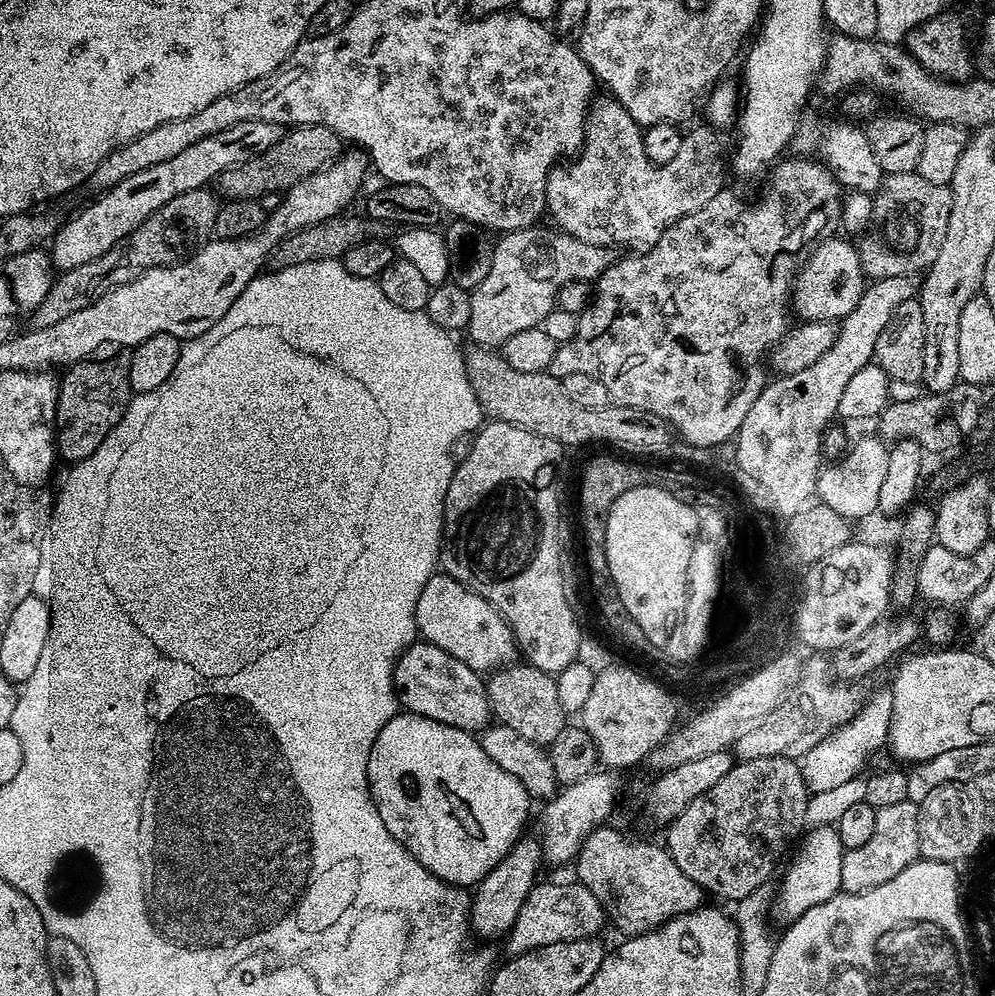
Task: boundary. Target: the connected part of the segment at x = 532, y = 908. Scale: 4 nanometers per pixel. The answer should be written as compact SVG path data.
M579 882L572 884L537 883L530 890L526 902L518 914L514 926L506 937L509 957L520 956L523 952L534 950L538 946L550 946L554 942L586 940L597 935L603 924L606 924L604 907Z

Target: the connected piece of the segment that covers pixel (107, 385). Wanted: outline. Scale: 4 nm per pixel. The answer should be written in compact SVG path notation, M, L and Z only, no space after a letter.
M124 350L117 352L120 352L117 356L108 356L105 360L96 360L100 358L79 360L65 371L68 373L64 377L62 375L59 377L60 393L56 407L56 450L61 461L75 462L94 454L94 450L98 450L98 446L102 446L106 434L110 434L114 430L114 426L118 426L122 414L126 414L128 404L134 395L130 386L129 353Z

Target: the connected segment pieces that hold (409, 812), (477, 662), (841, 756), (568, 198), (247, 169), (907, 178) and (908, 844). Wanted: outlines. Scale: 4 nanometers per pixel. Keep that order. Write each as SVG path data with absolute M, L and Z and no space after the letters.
M401 711L399 714L392 716L390 722L386 722L386 726L382 726L382 730L370 750L370 758L368 759L368 793L372 795L372 801L376 803L376 809L386 826L386 830L390 830L390 834L394 834L397 842L418 863L426 866L430 870L430 874L434 874L445 884L455 884L456 887L465 890L471 889L479 884L482 878L486 878L486 874L490 874L490 870L494 866L498 866L498 862L502 862L505 854L514 847L516 841L525 831L524 823L528 820L528 804L530 805L528 791L522 786L522 782L518 782L518 778L514 778L514 774L502 770L498 766L498 762L494 762L494 758L490 758L490 754L486 754L486 750L482 750L479 739L472 735L471 731L446 726L434 718L415 716L413 712Z
M433 574L422 586L422 594L416 601L416 627L419 635L425 641L439 648L445 648L450 655L466 662L474 671L481 674L491 673L511 665L518 656L518 645L512 629L504 621L504 617L481 598L477 592L472 592L464 584L460 584L453 576Z
M876 693L861 705L854 719L833 731L802 758L802 774L809 793L831 790L861 775L862 768L874 750L887 743L891 731L893 700L891 693Z
M603 94L604 96L597 95L593 99L589 110L588 119L584 122L584 145L579 150L578 155L571 162L561 163L559 166L553 168L552 172L548 175L546 182L546 190L544 191L544 202L546 205L547 215L553 216L555 227L561 232L570 234L574 238L578 238L582 242L592 245L597 250L617 250L616 248L628 248L629 253L639 254L648 252L658 242L658 238L662 238L662 234L666 229L671 228L675 220L686 218L686 214L690 214L694 210L702 210L702 206L706 206L706 202L710 202L710 198L714 198L714 194L718 194L724 187L724 164L726 168L726 156L720 153L720 144L716 141L718 136L717 129L711 126L703 126L696 132L696 141L689 143L686 148L687 154L675 156L669 164L652 164L650 158L646 154L646 146L644 145L644 133L641 125L634 122L634 118L630 118L630 114L622 107L617 100L612 99L611 95Z
M305 124L291 129L289 134L281 135L280 141L270 150L262 150L250 162L242 162L238 166L230 166L217 176L214 184L220 187L219 195L230 200L259 200L266 194L281 194L288 191L307 176L312 176L321 168L327 168L342 152L340 135L324 124Z
M898 172L891 180L892 184L885 183L874 200L875 223L884 225L877 232L865 231L858 240L860 261L865 277L869 281L917 274L916 272L923 273L934 262L934 258L938 258L950 226L952 189L949 185L926 182L926 178L922 178L917 172Z
M911 800L897 802L894 806L882 806L876 810L874 834L870 842L857 848L849 848L842 858L841 889L846 892L865 892L898 878L906 866L921 859L918 840L918 807Z

